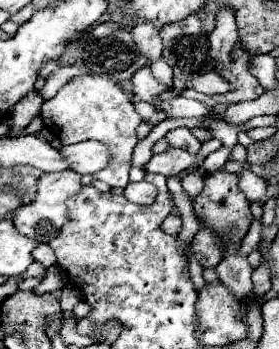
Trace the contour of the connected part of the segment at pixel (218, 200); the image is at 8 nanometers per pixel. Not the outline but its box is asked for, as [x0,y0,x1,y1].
[195,169,251,241]

